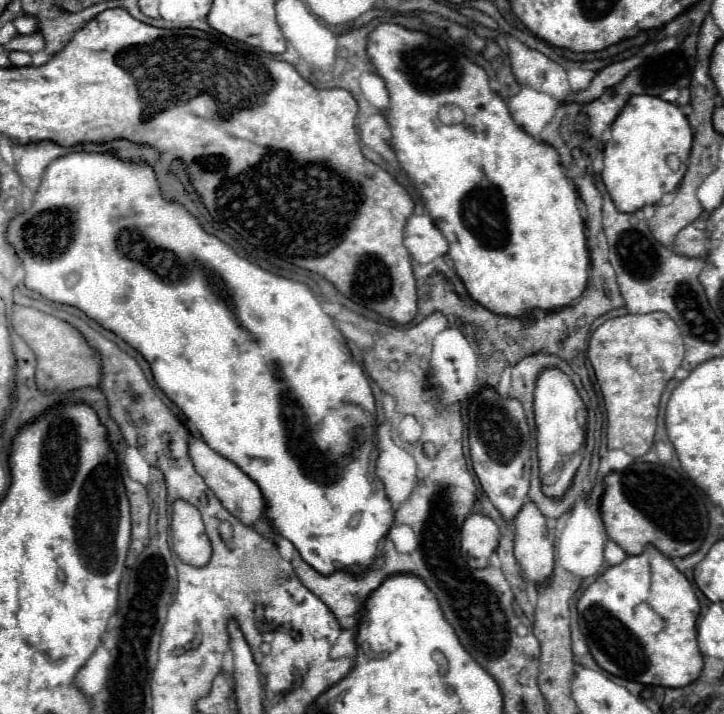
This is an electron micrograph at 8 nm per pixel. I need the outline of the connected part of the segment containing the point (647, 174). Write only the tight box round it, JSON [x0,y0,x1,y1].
[601,96,693,212]

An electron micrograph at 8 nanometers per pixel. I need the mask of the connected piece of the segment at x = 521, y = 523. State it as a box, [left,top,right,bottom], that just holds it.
[513,502,553,584]

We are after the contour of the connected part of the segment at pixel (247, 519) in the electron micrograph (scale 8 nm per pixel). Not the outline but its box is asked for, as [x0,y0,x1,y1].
[189,436,273,538]

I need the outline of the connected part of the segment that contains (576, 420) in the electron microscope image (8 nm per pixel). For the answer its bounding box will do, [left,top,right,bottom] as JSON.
[533,368,587,496]

